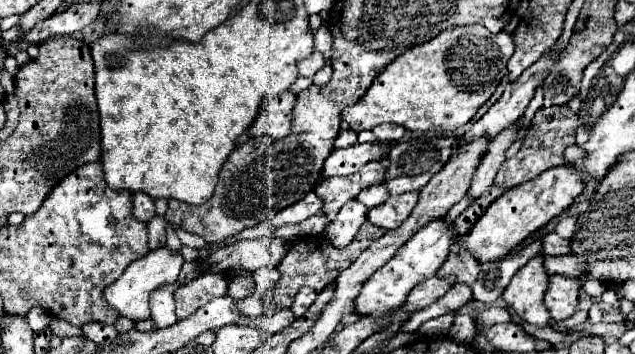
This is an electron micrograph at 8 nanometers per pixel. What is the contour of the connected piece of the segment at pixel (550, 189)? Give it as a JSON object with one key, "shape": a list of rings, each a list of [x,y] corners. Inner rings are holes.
{"shape":[[[568,165],[552,167],[532,181],[526,181],[524,185],[516,185],[502,193],[492,205],[484,211],[484,217],[472,225],[472,231],[468,231],[464,237],[460,237],[460,247],[472,253],[478,263],[484,261],[498,261],[506,253],[510,253],[522,239],[526,239],[536,229],[544,227],[552,217],[560,215],[566,207],[572,205],[572,201],[580,195],[584,183],[576,169]]]}

